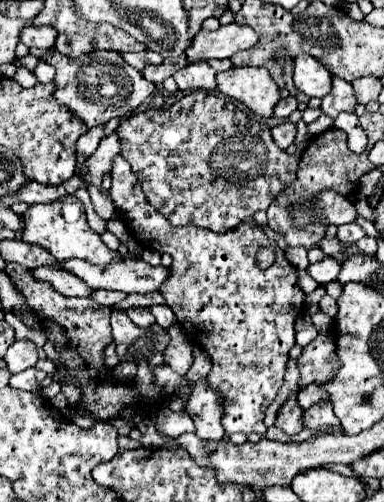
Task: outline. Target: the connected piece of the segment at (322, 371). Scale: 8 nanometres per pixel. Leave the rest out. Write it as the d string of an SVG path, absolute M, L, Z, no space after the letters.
M321 333L317 335L315 341L311 341L307 347L303 347L301 357L297 359L301 379L299 379L299 389L305 389L307 385L323 385L329 383L339 369L339 359L337 359L337 345L335 345L335 335L333 333Z

